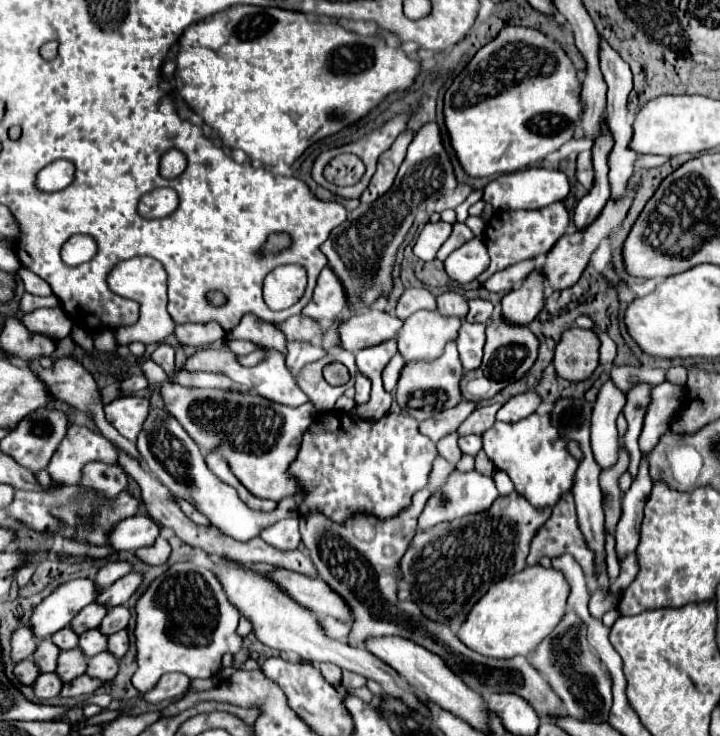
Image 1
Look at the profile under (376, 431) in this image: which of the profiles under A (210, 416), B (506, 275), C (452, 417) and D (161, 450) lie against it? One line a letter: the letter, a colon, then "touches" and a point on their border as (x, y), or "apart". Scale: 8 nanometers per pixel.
A: touches (297, 452)
B: apart
C: touches (426, 435)
D: touches (299, 502)

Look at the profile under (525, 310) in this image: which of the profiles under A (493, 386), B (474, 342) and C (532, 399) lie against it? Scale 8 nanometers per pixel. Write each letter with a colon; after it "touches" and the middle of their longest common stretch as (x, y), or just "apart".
A: touches (511, 321)
B: apart
C: apart

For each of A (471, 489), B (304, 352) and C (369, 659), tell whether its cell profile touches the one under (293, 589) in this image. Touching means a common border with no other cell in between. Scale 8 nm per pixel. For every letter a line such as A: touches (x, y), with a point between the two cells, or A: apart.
A: apart
B: apart
C: touches (291, 596)

